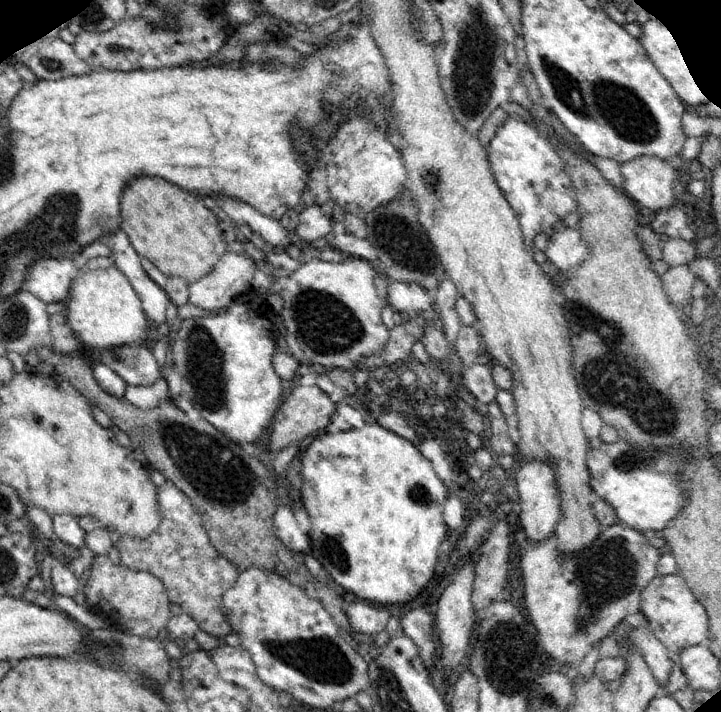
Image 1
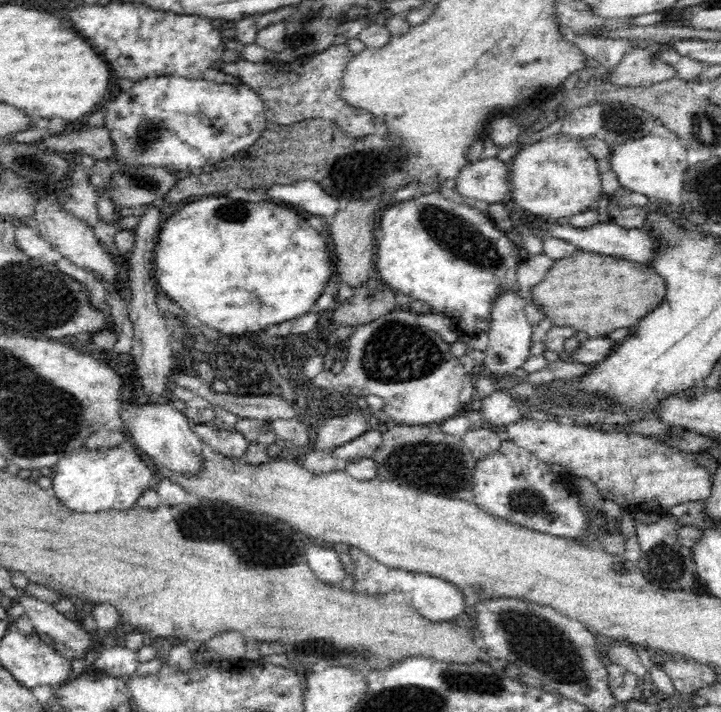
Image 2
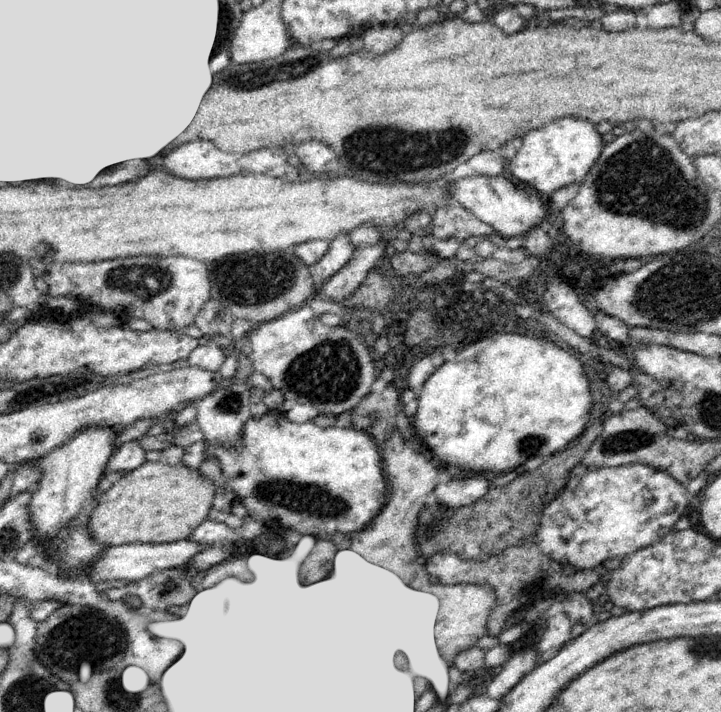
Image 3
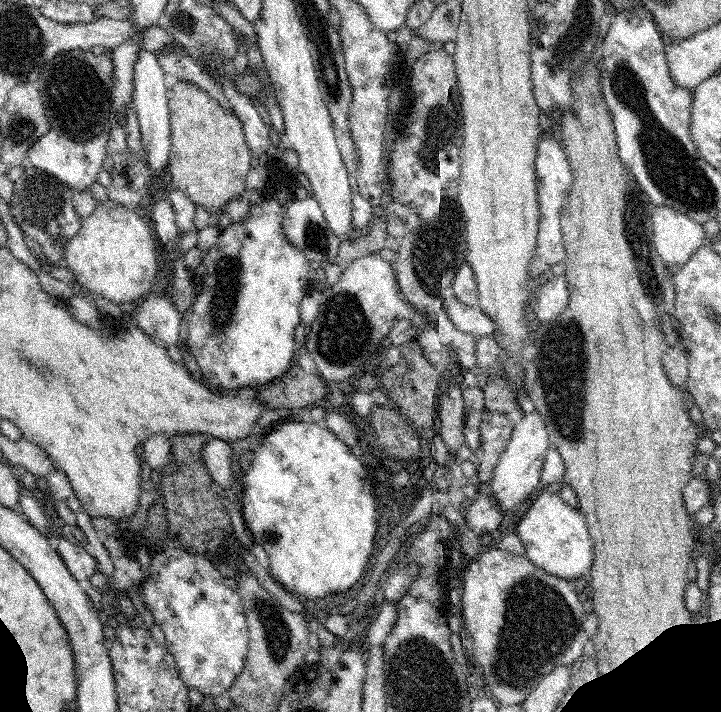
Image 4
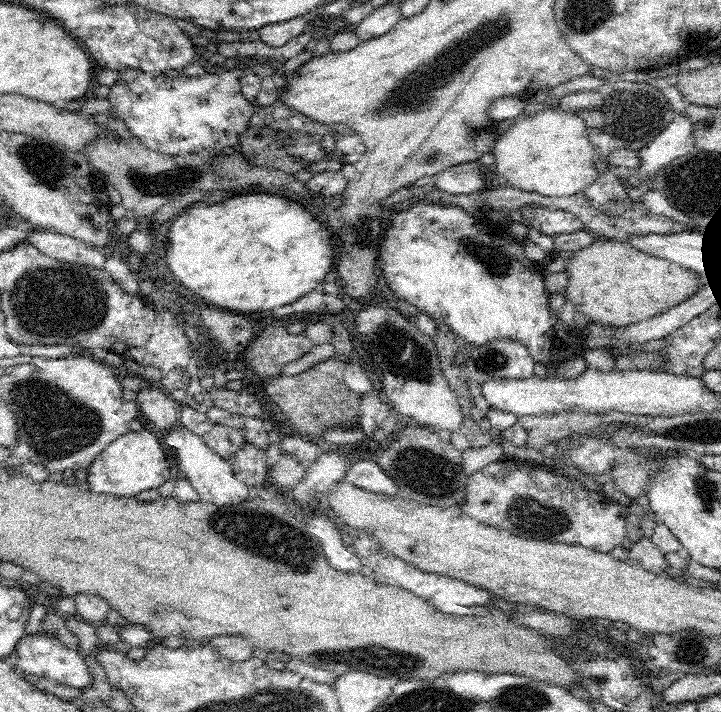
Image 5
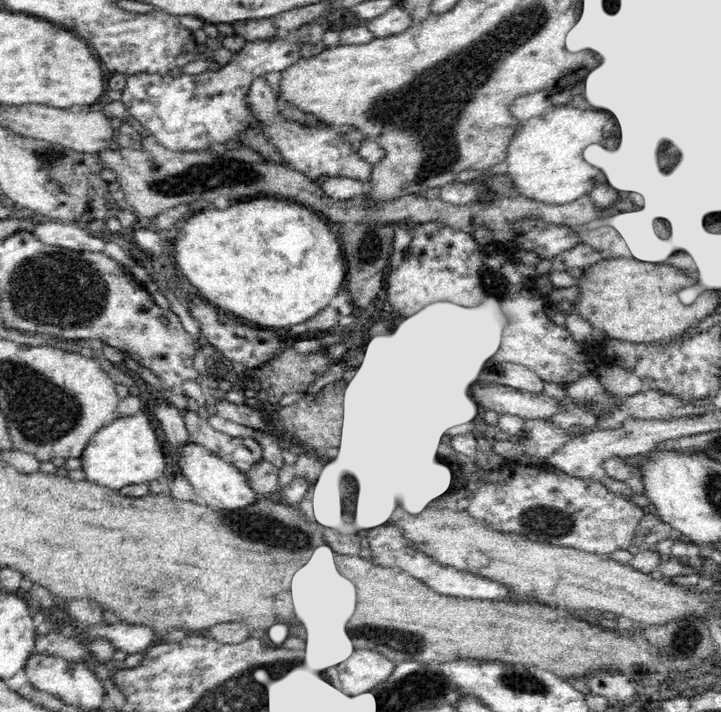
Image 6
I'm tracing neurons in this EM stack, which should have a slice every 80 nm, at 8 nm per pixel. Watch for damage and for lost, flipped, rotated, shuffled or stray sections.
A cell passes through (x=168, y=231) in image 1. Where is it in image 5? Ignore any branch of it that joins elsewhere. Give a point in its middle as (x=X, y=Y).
(x=611, y=283)

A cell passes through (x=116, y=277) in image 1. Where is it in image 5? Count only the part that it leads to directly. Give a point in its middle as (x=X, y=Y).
(x=547, y=155)

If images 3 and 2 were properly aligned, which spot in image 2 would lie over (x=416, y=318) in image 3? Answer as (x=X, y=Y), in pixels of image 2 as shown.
(x=295, y=371)

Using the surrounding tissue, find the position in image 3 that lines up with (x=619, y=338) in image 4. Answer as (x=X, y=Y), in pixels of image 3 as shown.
(x=356, y=97)

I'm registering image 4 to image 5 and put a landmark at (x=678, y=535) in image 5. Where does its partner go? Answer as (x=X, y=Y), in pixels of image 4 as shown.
(x=415, y=2)

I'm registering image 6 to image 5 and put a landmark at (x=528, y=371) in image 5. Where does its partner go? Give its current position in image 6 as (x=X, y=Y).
(x=532, y=382)

